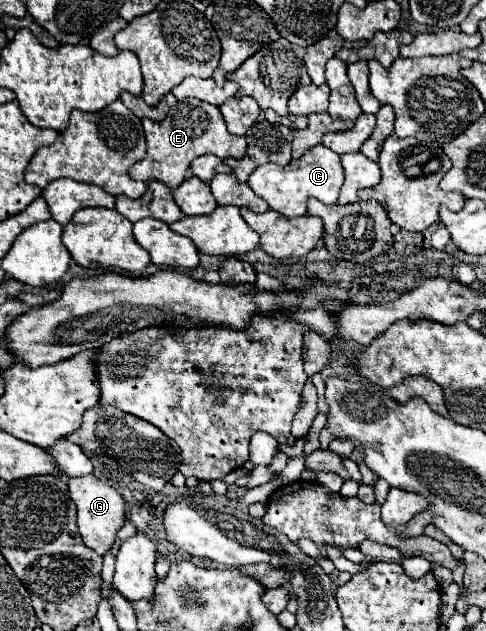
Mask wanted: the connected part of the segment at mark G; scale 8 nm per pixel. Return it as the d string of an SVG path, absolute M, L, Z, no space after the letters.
M94 475L68 479L68 491L78 509L78 529L84 545L94 549L98 555L104 555L114 545L114 535L124 523L124 499L116 493L116 489L102 483Z

